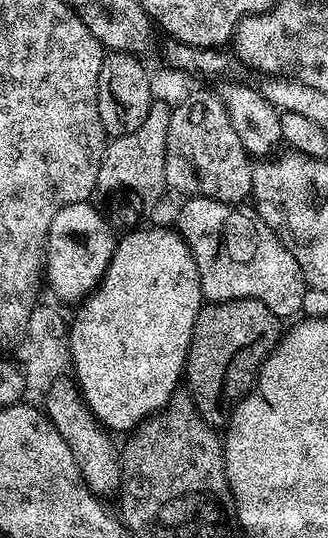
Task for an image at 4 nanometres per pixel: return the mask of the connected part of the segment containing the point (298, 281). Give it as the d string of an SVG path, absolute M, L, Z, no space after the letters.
M188 197L183 202L174 227L192 251L200 278L200 294L208 303L257 299L281 320L288 321L301 314L306 292L302 269L294 261L294 253L282 245L259 215L251 210L240 211L244 209L217 199Z

